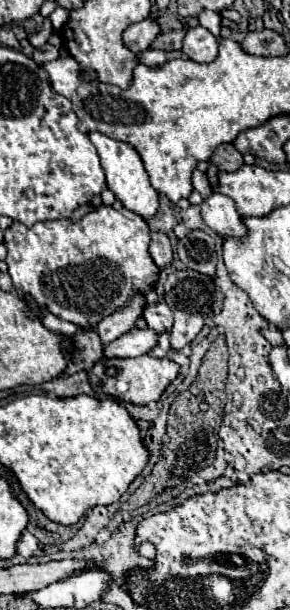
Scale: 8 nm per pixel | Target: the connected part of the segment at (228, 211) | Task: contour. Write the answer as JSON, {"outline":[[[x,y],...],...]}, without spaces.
{"outline":[[[212,193],[208,199],[202,201],[200,207],[204,223],[220,237],[242,237],[246,233],[242,217],[238,215],[234,201],[230,197]]]}

